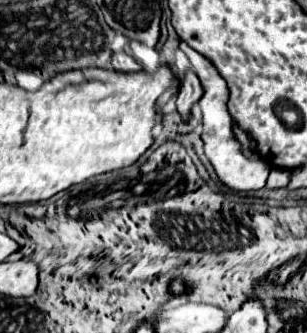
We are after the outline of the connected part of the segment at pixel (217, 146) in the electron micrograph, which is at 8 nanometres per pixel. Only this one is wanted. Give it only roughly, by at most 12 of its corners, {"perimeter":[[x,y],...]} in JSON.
{"perimeter":[[183,50],[203,84],[201,140],[233,192],[261,190],[269,166],[245,158],[231,132],[229,90],[197,50]]}

